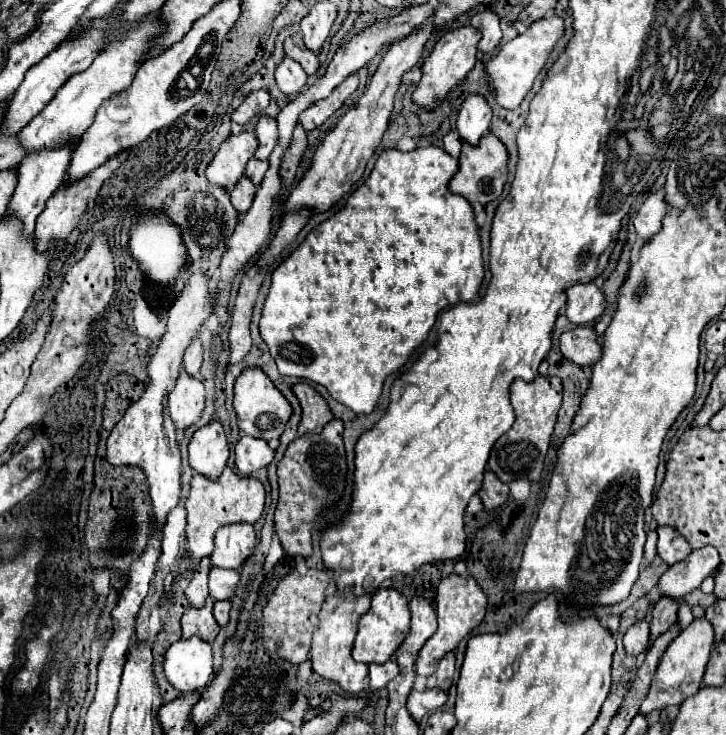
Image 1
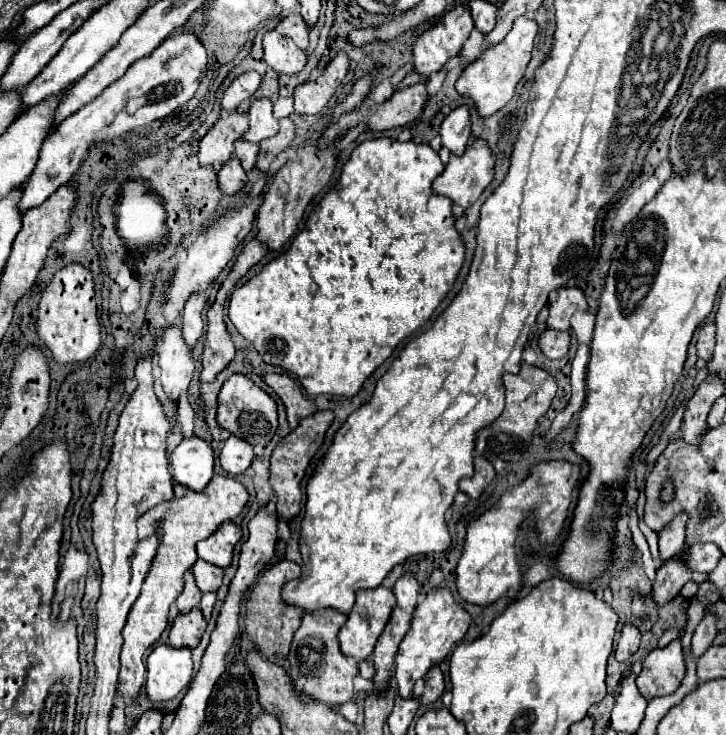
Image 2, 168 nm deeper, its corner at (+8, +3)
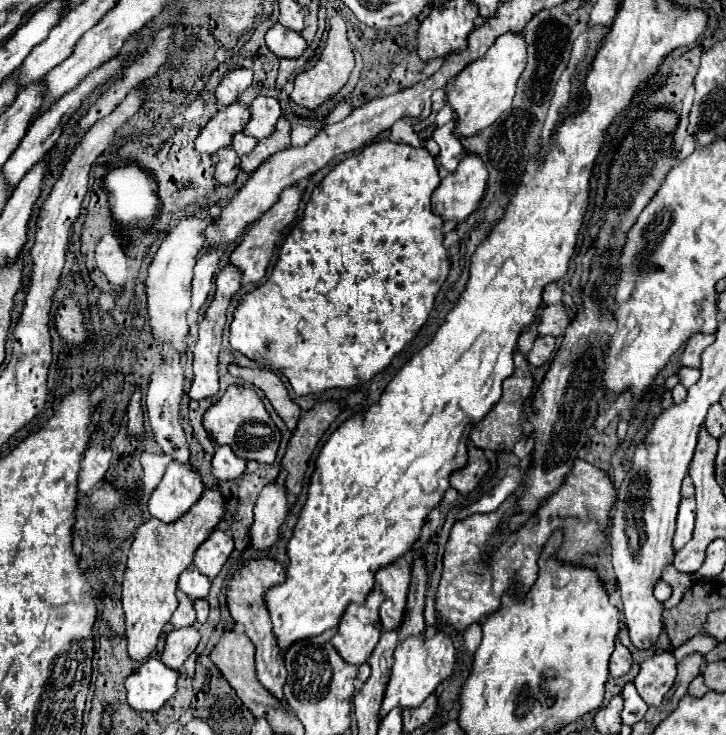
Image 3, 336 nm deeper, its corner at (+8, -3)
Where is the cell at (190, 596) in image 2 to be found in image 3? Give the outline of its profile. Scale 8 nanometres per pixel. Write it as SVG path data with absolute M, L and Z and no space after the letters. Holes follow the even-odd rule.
M176 592L176 598L178 598L178 608L176 612L172 614L170 622L174 628L186 628L186 626L192 626L196 622L196 612L192 608L192 600L188 596L184 596L184 592Z

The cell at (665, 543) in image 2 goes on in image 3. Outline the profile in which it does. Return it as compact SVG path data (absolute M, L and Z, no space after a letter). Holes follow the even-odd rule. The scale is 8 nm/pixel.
M694 496L682 498L680 510L678 510L676 534L674 534L674 548L676 548L676 550L680 550L680 548L692 538L694 518L696 518L696 500L694 500Z

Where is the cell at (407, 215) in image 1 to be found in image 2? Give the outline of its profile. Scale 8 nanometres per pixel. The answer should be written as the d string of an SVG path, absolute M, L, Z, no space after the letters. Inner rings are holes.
M374 138L374 140L362 142L352 152L350 160L342 168L342 176L340 176L338 184L328 194L324 194L320 204L310 212L310 216L306 220L306 228L294 236L290 248L284 254L280 254L278 258L270 260L262 268L260 274L250 278L242 288L238 288L230 296L228 314L230 314L232 324L246 340L250 340L254 344L254 348L258 350L258 354L264 358L266 364L278 366L292 374L298 374L296 378L300 378L302 386L310 394L334 394L334 396L352 398L358 394L364 380L394 352L394 348L404 338L414 334L432 316L436 306L452 290L452 286L458 278L458 272L464 264L464 256L466 256L464 242L462 242L458 230L454 228L454 214L452 214L450 198L444 198L432 190L432 182L442 170L444 170L444 164L442 164L438 152L434 152L428 144L398 142L392 138Z

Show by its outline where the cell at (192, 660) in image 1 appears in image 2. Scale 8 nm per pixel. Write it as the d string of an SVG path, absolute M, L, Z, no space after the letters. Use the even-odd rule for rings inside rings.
M158 644L146 660L146 694L152 700L168 700L186 690L194 678L192 650Z

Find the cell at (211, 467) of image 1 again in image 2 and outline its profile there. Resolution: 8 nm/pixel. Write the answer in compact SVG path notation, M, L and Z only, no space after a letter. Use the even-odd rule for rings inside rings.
M198 436L184 438L170 454L174 480L192 490L202 490L214 474L214 450Z

